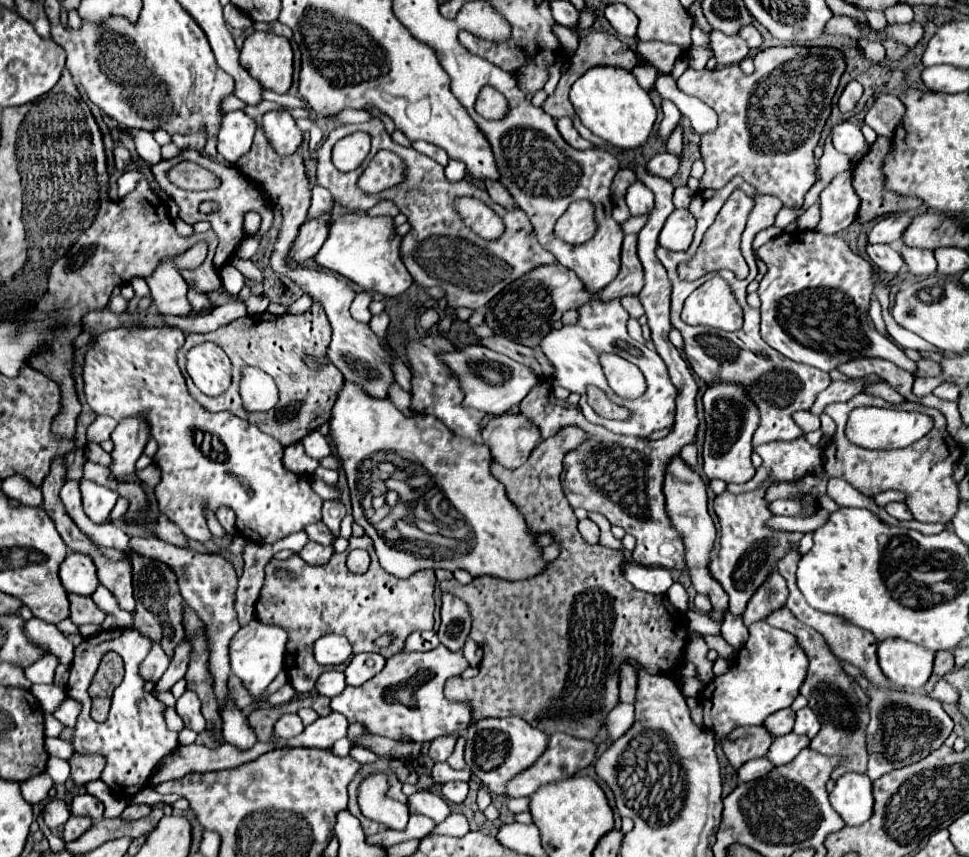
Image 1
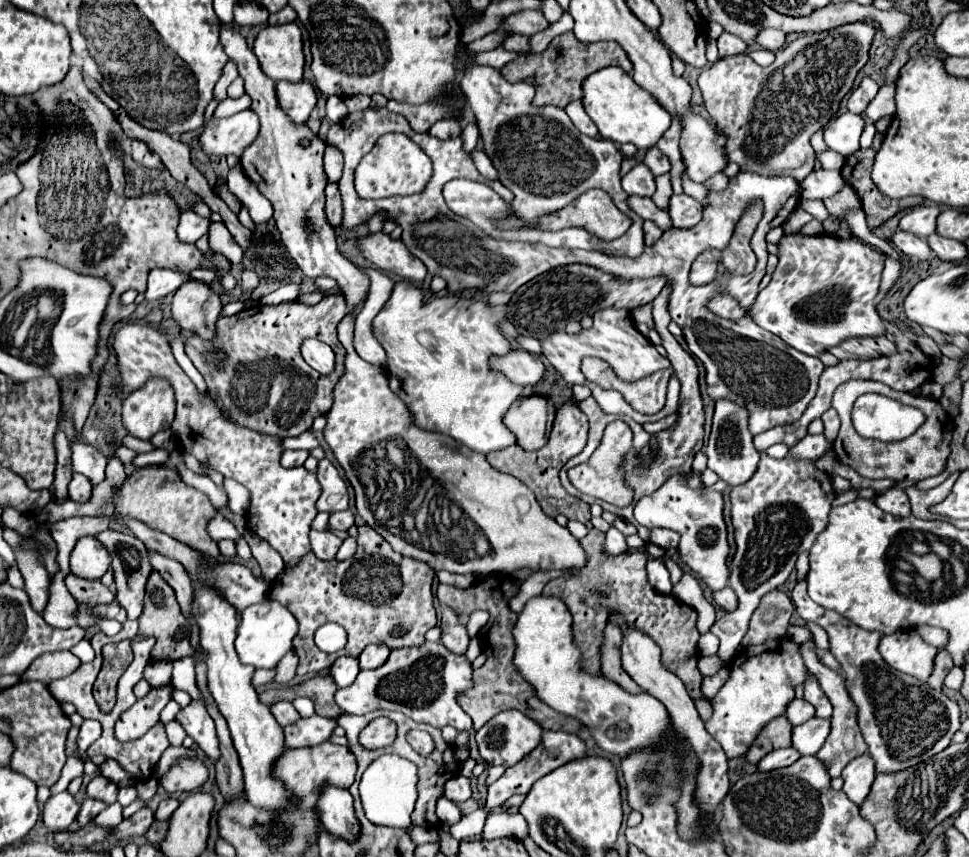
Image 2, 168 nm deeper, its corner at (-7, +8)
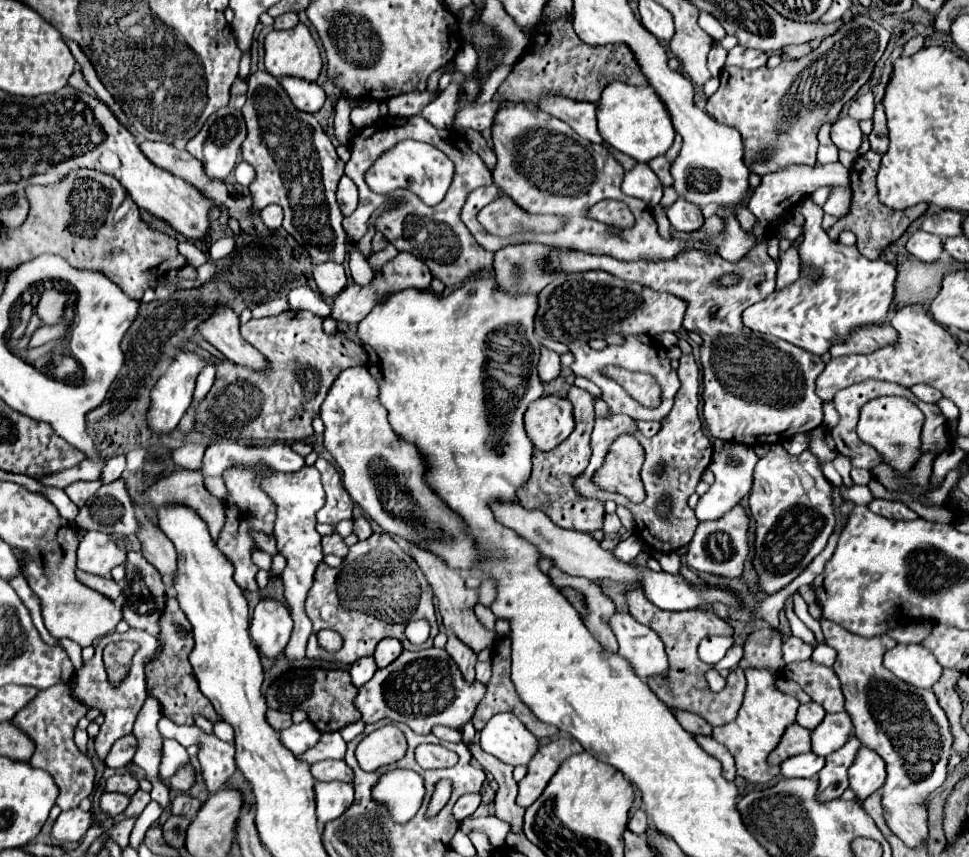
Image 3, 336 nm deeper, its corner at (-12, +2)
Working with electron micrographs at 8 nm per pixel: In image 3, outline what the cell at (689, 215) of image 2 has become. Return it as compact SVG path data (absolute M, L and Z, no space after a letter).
M678 198L670 208L668 208L668 220L676 230L682 232L694 232L704 224L704 216L700 208L692 202L686 202L684 198Z

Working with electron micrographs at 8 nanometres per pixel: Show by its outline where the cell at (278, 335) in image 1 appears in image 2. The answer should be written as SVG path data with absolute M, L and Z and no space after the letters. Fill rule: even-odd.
M341 294L325 296L315 306L305 306L301 302L287 302L287 304L275 304L275 306L257 304L235 316L225 316L223 320L219 320L217 338L211 342L201 340L199 336L191 336L185 342L185 354L191 358L195 368L203 374L211 400L215 400L215 404L221 408L221 412L227 418L235 420L235 424L243 424L251 430L257 430L257 432L263 432L269 436L279 436L279 438L299 436L311 428L311 424L317 416L327 414L333 404L333 388L335 388L339 376L343 374L343 362L345 362L345 354L347 354L343 344L337 340L337 324L341 322L341 318L347 312L349 312L349 308ZM305 338L317 338L333 348L337 362L335 362L335 370L331 374L323 376L303 360L299 348ZM205 350L211 350L211 352L221 350L227 354L227 360L221 366L209 364L201 356Z

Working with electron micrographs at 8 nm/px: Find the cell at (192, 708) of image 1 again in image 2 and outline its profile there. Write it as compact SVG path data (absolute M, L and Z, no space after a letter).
M191 702L187 708L179 710L175 720L183 726L185 734L195 740L195 744L213 760L217 762L219 752L219 740L215 734L215 722L207 714L205 706L201 702Z

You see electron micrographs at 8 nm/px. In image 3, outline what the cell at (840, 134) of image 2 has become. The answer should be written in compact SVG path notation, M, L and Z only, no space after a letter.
M844 116L844 118L838 118L834 124L832 124L832 142L838 150L846 150L846 152L852 152L852 154L858 154L860 152L860 144L862 144L862 130L858 126L858 120L850 118L850 116Z

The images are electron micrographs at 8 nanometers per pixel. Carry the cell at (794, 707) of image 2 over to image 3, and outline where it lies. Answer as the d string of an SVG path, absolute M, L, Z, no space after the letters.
M808 702L808 704L802 704L798 708L798 714L796 714L796 722L808 730L814 730L822 720L824 720L826 712L822 706L818 706L816 702Z

